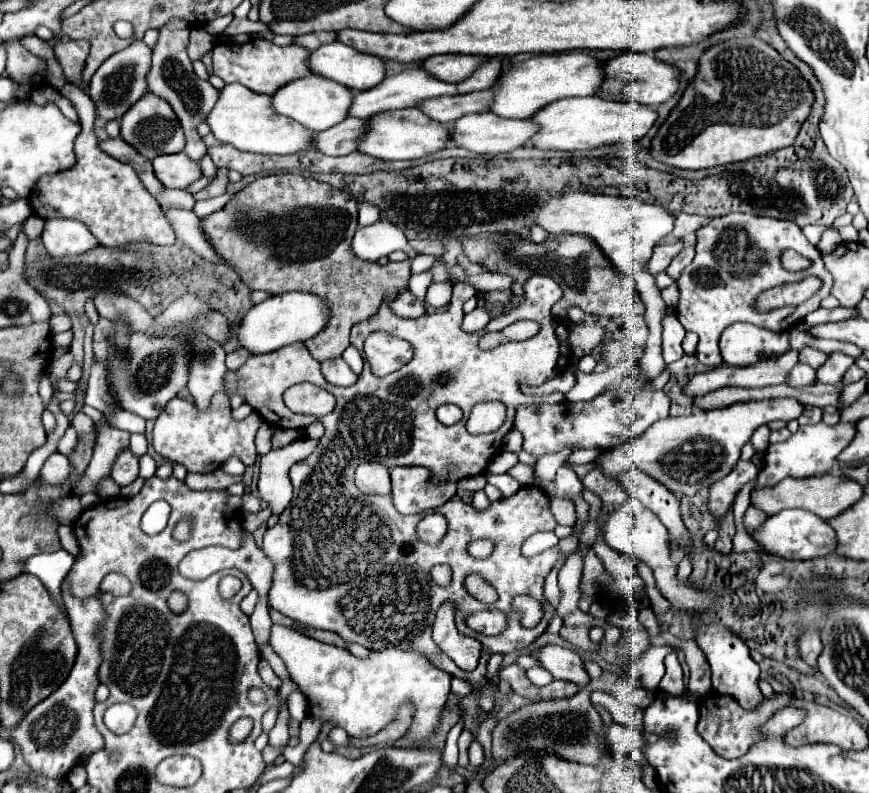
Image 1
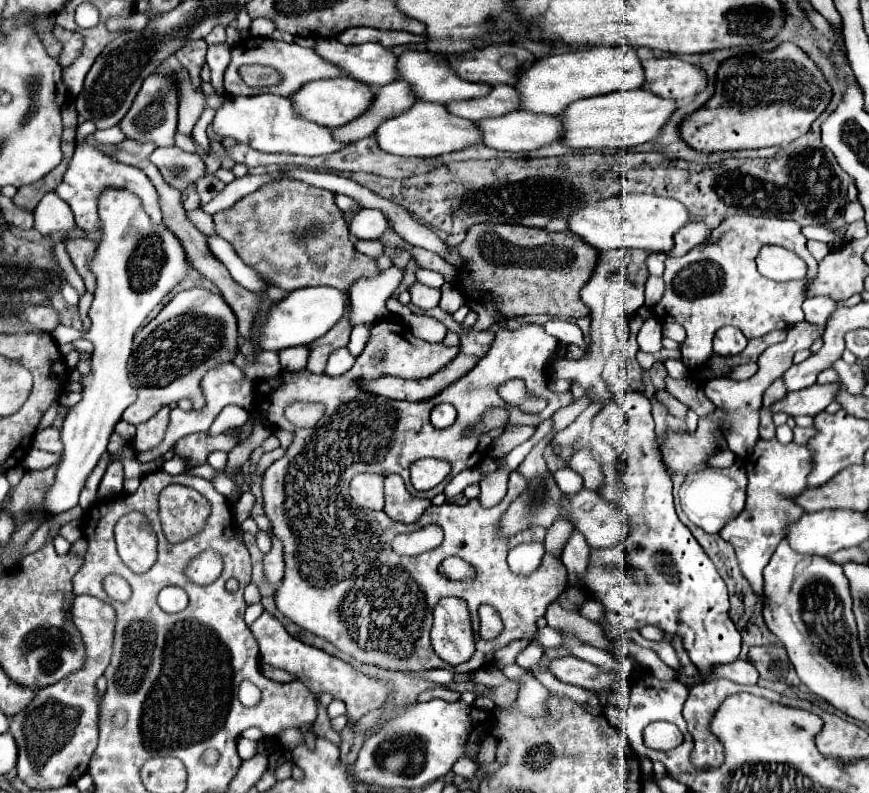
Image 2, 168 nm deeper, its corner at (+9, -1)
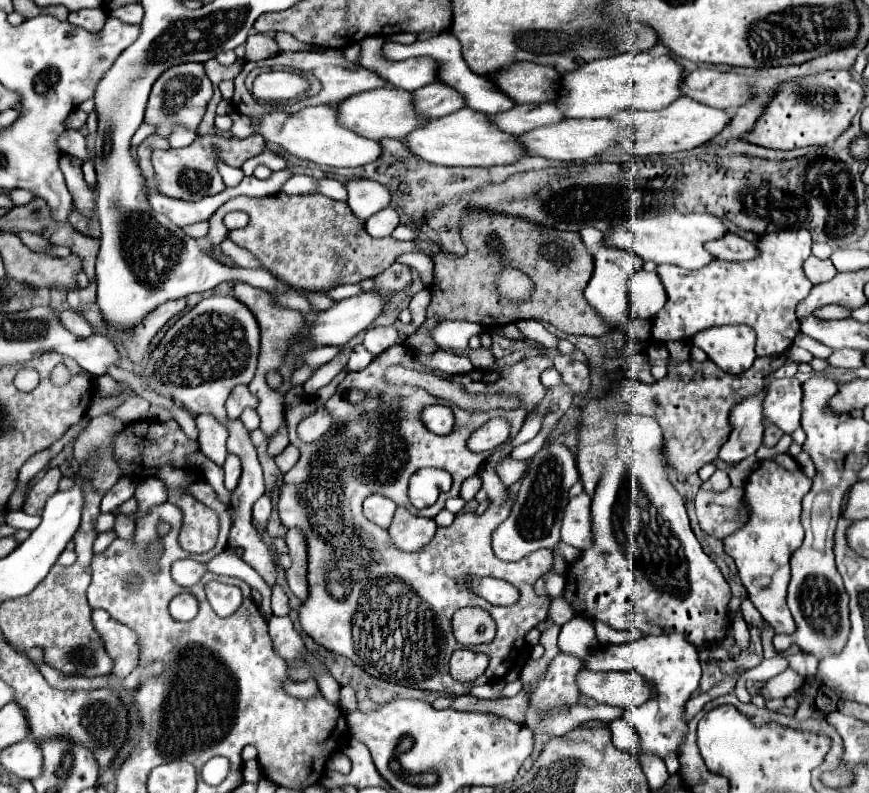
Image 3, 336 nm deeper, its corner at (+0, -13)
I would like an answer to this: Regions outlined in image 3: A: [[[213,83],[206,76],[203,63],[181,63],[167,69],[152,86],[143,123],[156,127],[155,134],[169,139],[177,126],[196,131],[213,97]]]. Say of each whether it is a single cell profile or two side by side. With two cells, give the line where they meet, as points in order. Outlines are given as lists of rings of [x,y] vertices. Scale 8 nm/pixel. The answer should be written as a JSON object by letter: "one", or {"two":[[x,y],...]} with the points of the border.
{"A":"one"}

